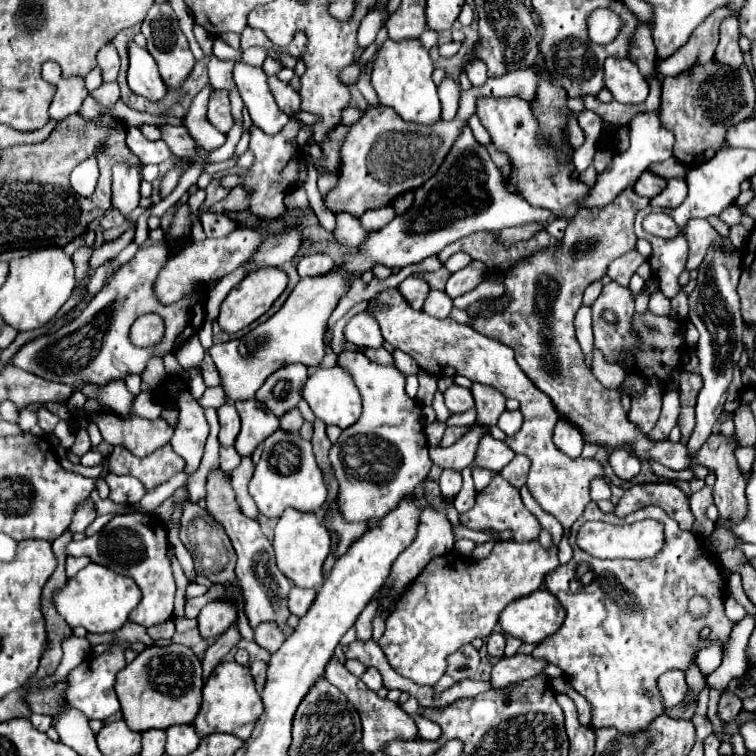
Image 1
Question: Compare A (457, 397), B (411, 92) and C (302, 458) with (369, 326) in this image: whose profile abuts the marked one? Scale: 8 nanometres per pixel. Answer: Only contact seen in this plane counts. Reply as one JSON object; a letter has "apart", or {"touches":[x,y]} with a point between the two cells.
{"A":"apart","B":"apart","C":"apart"}

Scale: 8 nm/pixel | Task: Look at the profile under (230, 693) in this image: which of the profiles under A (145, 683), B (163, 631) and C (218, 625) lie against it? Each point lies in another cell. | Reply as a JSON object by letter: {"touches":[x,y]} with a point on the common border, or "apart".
{"A":{"touches":[200,703]},"B":"apart","C":"apart"}

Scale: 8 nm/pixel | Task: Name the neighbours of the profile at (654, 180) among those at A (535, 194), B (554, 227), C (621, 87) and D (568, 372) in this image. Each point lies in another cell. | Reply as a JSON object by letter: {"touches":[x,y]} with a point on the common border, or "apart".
{"A":"apart","B":"apart","C":"apart","D":{"touches":[639,194]}}

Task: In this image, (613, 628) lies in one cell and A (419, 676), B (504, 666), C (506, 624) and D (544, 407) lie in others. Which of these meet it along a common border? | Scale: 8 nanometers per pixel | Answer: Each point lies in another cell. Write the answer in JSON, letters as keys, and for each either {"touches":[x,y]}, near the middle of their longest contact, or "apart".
{"A":{"touches":[546,573]},"B":{"touches":[541,657]},"C":{"touches":[562,608]},"D":{"touches":[580,515]}}

